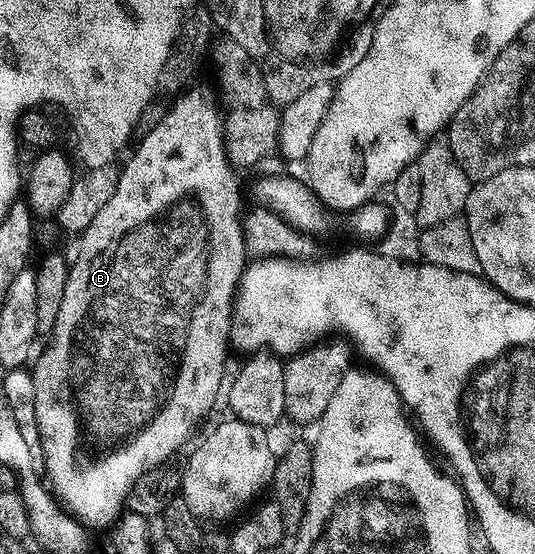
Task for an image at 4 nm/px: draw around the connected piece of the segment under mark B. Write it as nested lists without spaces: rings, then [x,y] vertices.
[[[187,92],[177,95],[168,105],[167,116],[143,133],[145,136],[140,140],[140,149],[120,168],[120,181],[110,202],[98,210],[94,222],[90,222],[88,229],[79,237],[80,249],[76,252],[76,261],[73,259],[68,269],[66,294],[62,294],[62,306],[47,341],[48,349],[41,354],[40,361],[39,356],[35,361],[36,413],[42,441],[42,464],[48,467],[47,483],[59,503],[87,527],[89,524],[92,528],[104,528],[107,524],[115,525],[121,519],[133,486],[144,474],[175,457],[172,455],[191,438],[196,424],[202,423],[204,415],[215,406],[216,395],[219,392],[221,395],[225,383],[224,363],[230,353],[232,310],[246,267],[240,184],[236,181],[237,173],[226,151],[224,116],[216,105],[217,97],[207,96],[204,92]]]

